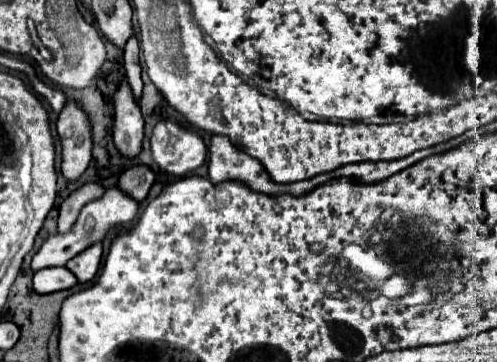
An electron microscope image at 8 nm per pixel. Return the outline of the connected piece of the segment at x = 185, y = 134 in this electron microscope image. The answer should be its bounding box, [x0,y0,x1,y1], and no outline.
[152,120,206,176]

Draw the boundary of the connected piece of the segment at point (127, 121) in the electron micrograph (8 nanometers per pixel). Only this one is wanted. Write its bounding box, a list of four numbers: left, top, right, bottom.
[114,78,144,158]

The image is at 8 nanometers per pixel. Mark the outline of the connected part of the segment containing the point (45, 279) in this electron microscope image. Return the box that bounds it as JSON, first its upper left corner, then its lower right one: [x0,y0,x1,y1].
[34,268,76,294]

